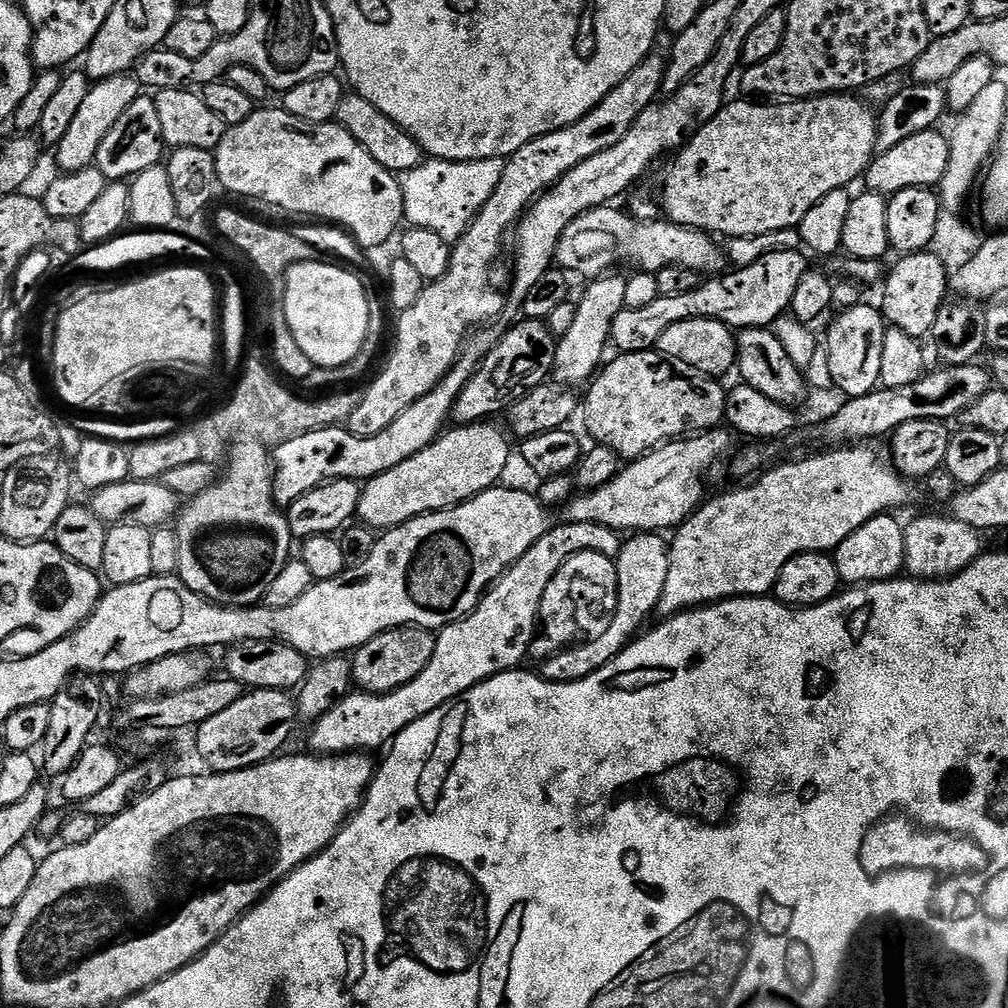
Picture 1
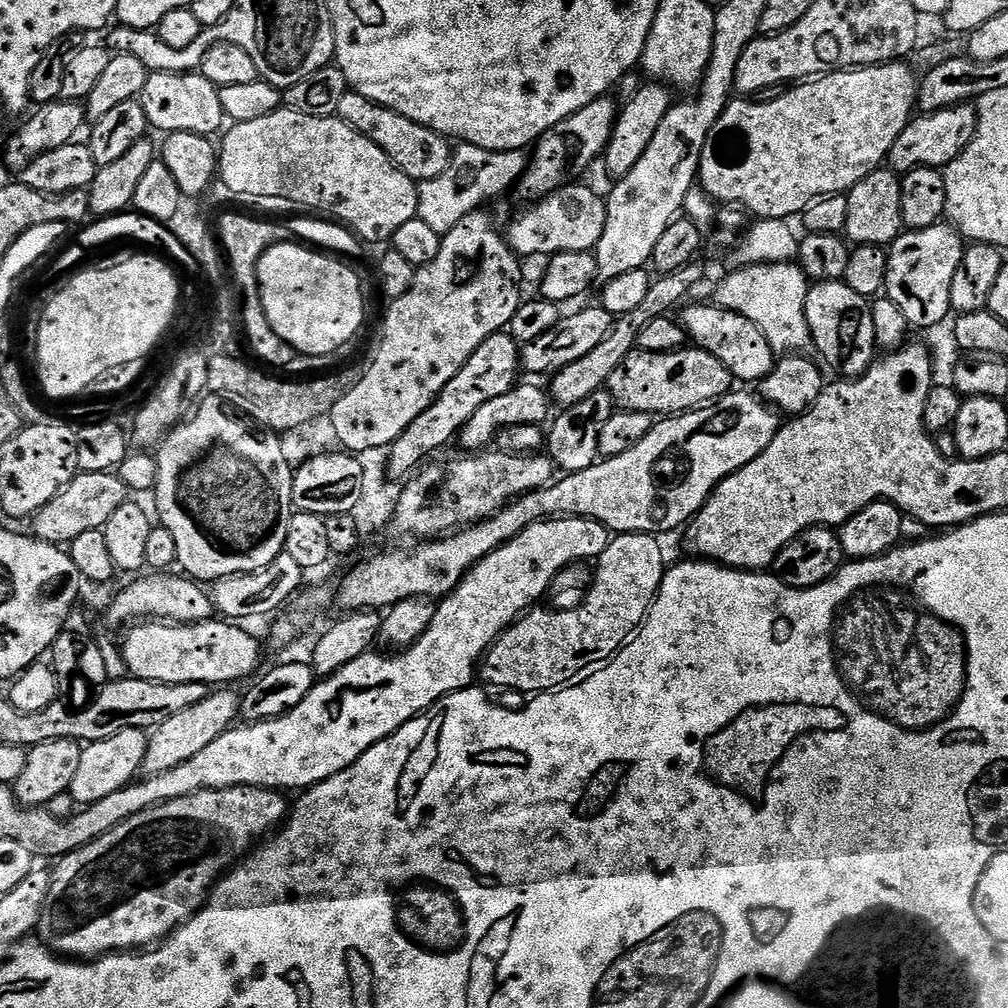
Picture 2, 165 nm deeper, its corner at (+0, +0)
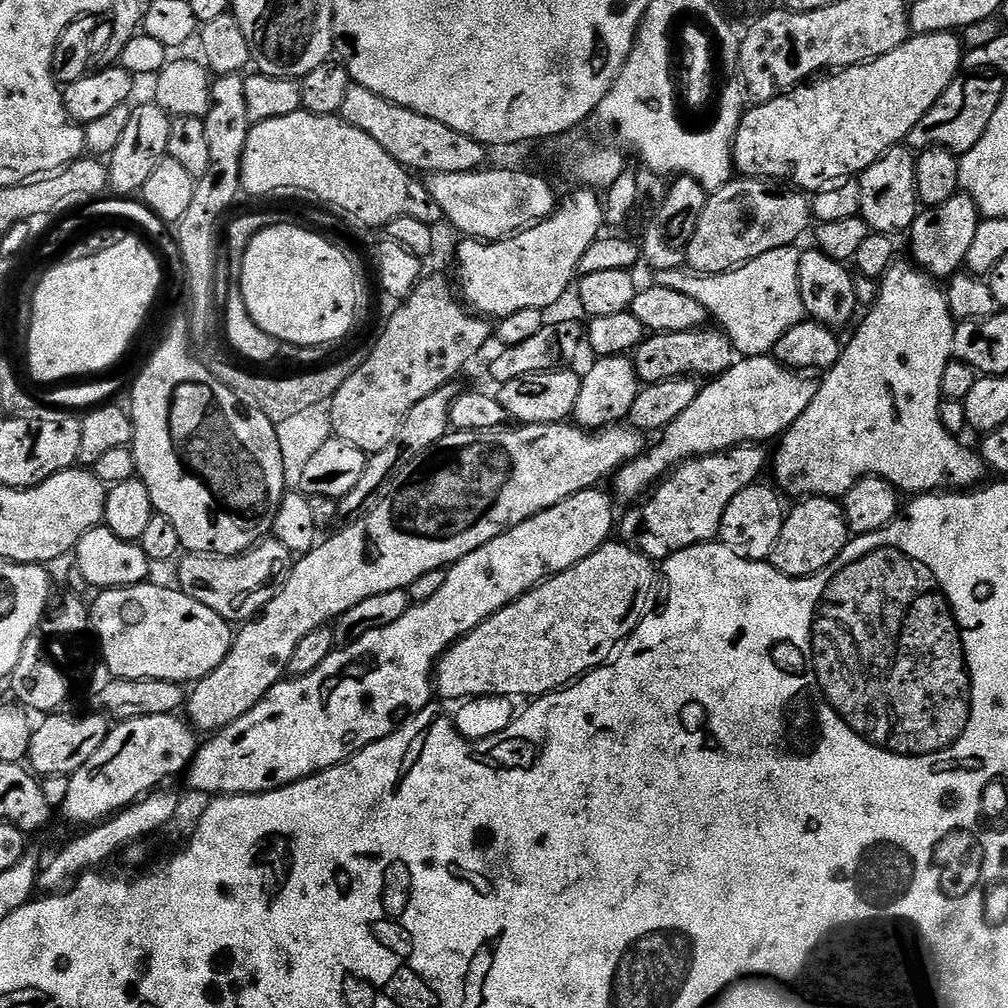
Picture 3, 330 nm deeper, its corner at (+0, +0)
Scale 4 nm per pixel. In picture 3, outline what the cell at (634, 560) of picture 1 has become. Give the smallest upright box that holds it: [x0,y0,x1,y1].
[434,542,658,702]

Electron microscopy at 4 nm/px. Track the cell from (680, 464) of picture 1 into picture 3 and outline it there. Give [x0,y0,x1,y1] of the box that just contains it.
[614,355,817,502]

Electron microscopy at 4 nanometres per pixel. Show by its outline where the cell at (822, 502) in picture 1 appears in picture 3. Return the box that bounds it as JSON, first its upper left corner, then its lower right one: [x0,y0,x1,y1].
[770,258,986,498]

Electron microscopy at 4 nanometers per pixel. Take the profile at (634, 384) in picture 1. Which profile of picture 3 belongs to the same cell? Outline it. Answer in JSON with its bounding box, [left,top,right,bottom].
[634,326,738,384]

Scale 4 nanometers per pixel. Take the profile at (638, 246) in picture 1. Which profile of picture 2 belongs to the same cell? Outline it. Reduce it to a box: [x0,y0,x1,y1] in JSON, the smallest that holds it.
[506,182,608,258]

